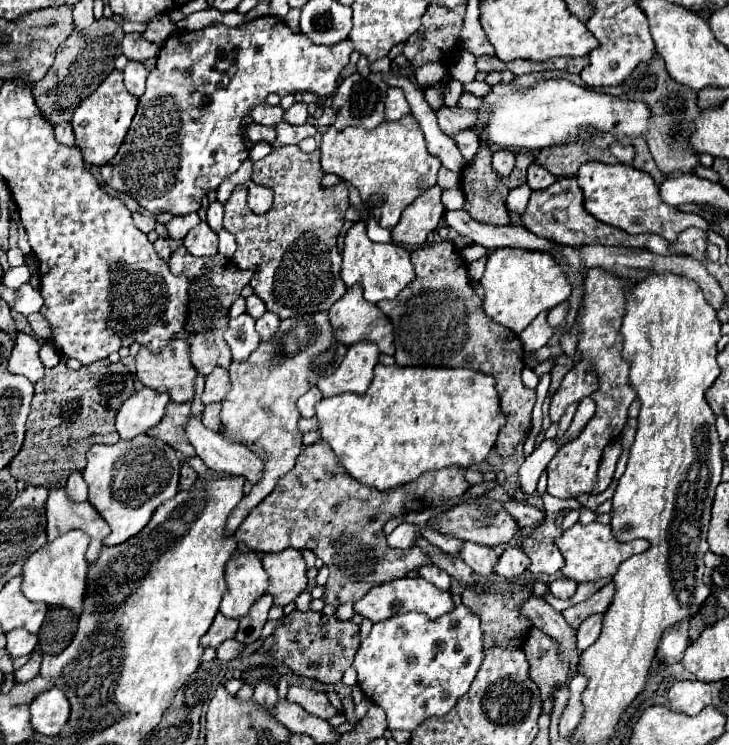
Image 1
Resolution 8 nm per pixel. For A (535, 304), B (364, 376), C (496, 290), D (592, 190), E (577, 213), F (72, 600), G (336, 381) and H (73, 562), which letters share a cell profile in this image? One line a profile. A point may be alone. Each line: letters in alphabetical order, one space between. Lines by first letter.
A C
B G
D
E
F H

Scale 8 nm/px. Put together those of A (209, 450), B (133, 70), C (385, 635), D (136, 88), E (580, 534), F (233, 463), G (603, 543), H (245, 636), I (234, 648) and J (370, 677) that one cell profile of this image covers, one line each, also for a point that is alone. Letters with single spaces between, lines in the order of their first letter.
A F
B D
C J
E G
H
I

